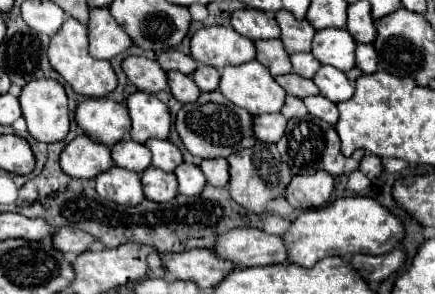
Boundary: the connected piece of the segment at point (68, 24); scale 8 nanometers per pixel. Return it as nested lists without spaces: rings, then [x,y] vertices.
[[[67,18],[63,22],[61,30],[51,36],[49,62],[51,62],[53,70],[57,70],[65,78],[65,82],[81,96],[103,98],[109,92],[113,92],[117,86],[117,76],[115,76],[111,64],[107,60],[97,60],[97,58],[89,56],[89,52],[87,52],[87,26],[79,24],[73,18]]]

